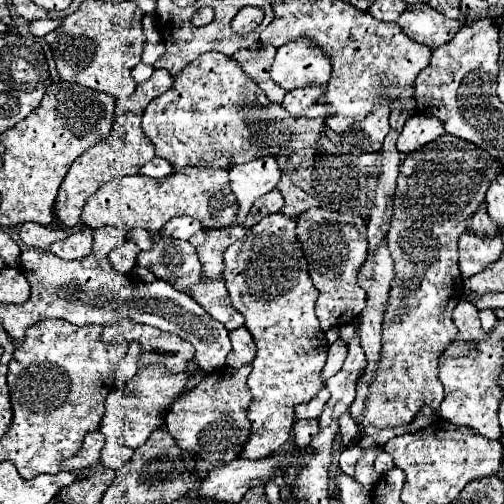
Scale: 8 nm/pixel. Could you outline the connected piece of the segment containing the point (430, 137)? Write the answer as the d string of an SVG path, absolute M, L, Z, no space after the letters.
M415 114L407 120L403 132L399 134L397 140L397 150L399 152L415 152L419 148L423 148L425 144L433 142L435 138L439 138L443 134L443 126L441 122L437 122L437 118L429 118L423 114Z

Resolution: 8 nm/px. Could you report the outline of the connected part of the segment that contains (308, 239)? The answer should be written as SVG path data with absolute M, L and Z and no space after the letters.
M325 208L315 210L315 224L297 224L313 286L319 290L315 304L321 330L353 322L365 308L365 290L357 284L357 272L367 256L367 224L355 214L339 214Z

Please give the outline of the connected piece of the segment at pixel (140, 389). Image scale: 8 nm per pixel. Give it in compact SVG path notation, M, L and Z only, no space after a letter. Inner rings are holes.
M191 360L187 364L187 368L179 374L165 374L163 366L149 366L145 370L139 370L127 384L125 384L125 398L127 398L127 412L125 412L125 428L123 428L123 442L129 448L139 448L149 436L151 430L155 430L155 426L159 424L159 416L169 402L175 400L175 396L185 388L187 378L191 372L199 370L199 366L195 364L195 360Z

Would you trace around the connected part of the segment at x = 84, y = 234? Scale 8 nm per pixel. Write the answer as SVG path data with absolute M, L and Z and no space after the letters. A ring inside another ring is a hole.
M83 226L77 234L65 238L61 242L55 242L51 246L51 252L63 260L77 260L77 258L85 258L87 254L91 254L91 244L93 244L91 228Z

